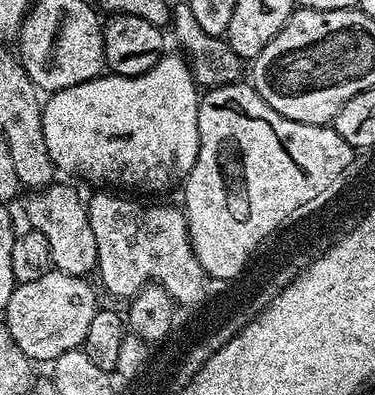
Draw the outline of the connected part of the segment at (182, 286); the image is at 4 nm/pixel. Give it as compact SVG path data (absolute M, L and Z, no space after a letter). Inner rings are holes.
M107 189L94 193L86 204L89 225L93 225L93 237L97 237L97 276L104 289L111 295L130 297L149 283L160 283L176 304L198 304L203 270L193 253L182 210L163 203L138 203L138 198Z

